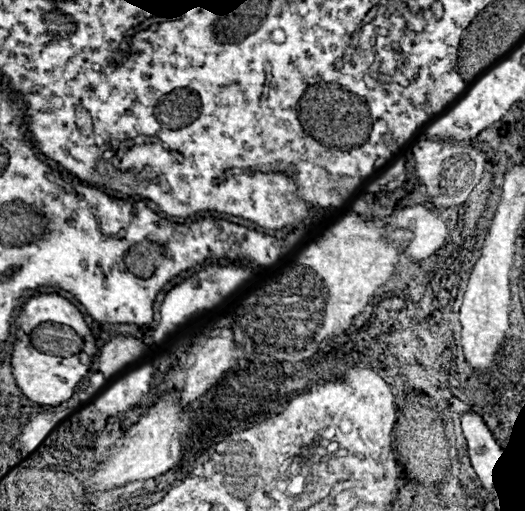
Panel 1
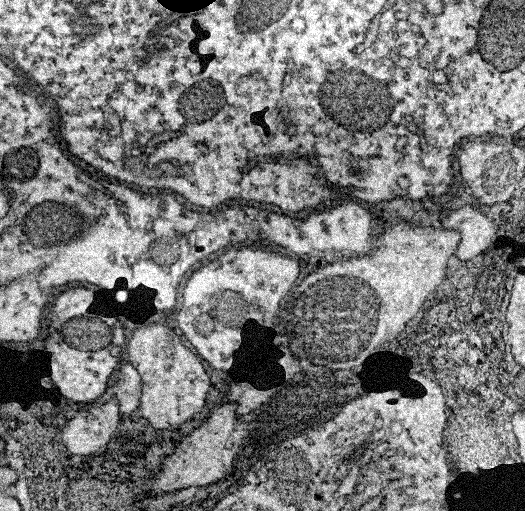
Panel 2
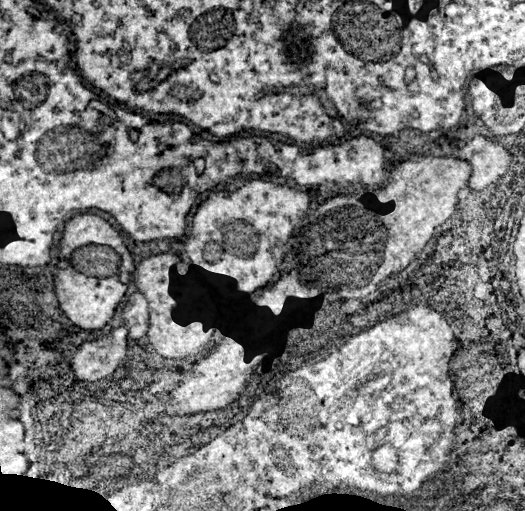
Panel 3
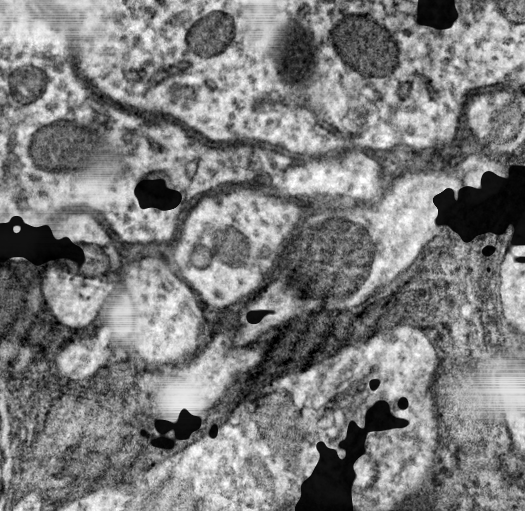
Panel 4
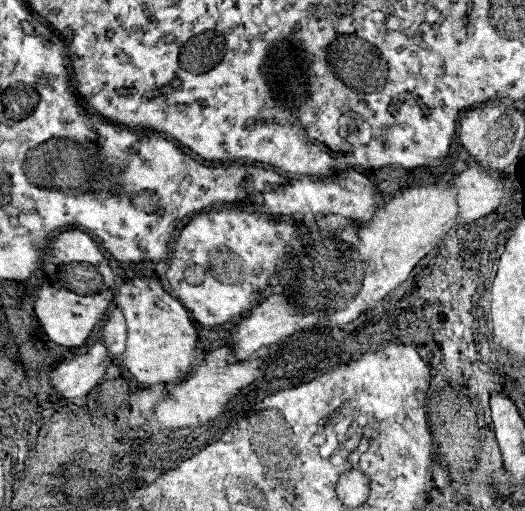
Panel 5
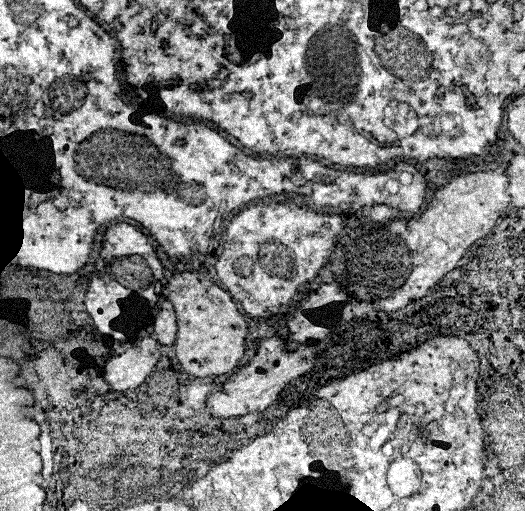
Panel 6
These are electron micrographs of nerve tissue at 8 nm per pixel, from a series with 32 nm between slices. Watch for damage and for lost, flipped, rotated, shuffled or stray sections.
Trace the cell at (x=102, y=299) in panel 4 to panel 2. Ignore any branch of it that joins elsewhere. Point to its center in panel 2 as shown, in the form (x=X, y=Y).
(x=81, y=376)

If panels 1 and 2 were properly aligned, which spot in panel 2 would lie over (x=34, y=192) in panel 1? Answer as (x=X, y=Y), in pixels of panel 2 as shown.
(x=64, y=193)

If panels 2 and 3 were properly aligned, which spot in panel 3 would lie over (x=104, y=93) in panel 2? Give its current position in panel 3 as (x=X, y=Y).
(x=115, y=20)

